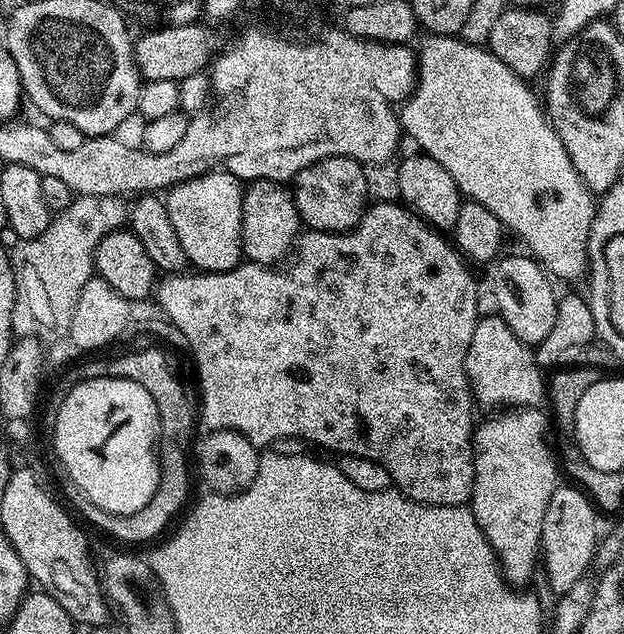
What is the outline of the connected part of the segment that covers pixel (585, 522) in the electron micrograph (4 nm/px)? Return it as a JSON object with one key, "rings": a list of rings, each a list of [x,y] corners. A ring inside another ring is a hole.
{"rings":[[[560,485],[549,497],[549,509],[545,509],[545,521],[541,525],[541,571],[547,574],[547,583],[556,596],[564,595],[577,581],[588,578],[587,570],[597,559],[597,544],[600,542],[599,523],[595,520],[597,508],[578,486]]]}

